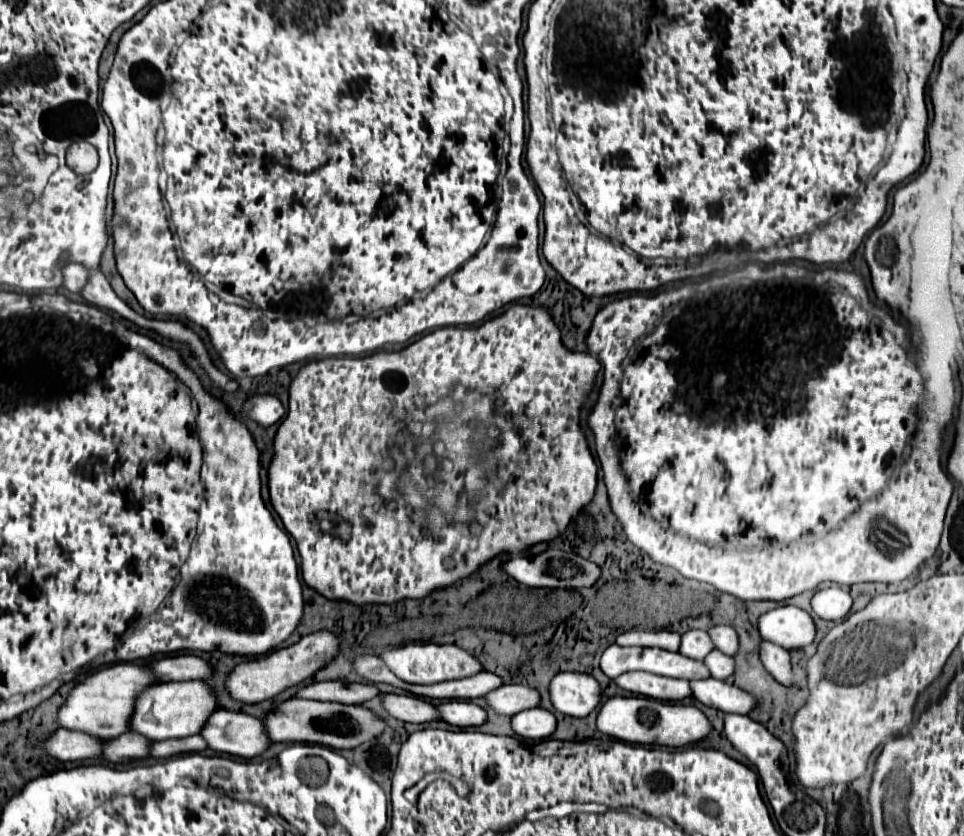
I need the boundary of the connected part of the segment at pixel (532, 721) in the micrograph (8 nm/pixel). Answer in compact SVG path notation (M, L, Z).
M528 708L512 718L512 730L522 738L542 740L556 730L556 718L544 708Z

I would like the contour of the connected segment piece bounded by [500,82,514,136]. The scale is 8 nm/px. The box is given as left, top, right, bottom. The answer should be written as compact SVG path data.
M502 82L502 84L500 85L500 92L504 98L504 124L506 122L508 122L508 126L509 126L509 130L507 130L507 132L505 131L506 134L510 134L510 122L513 116L513 112L514 112L514 102L513 102L513 98L509 95L508 90L506 89L504 83Z

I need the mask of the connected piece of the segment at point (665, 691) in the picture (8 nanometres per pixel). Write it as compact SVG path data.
M626 672L618 676L614 682L632 694L640 694L656 700L682 700L690 696L688 680L656 676L650 672Z

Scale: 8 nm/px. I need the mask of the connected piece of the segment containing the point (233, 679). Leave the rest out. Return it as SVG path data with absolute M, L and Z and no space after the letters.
M316 632L310 636L304 636L300 642L274 650L272 654L258 656L246 662L240 662L232 668L232 672L226 676L226 690L232 700L244 702L244 704L256 704L262 700L268 700L276 694L280 694L284 688L296 686L298 682L310 678L316 670L326 666L338 652L338 640L330 632Z

